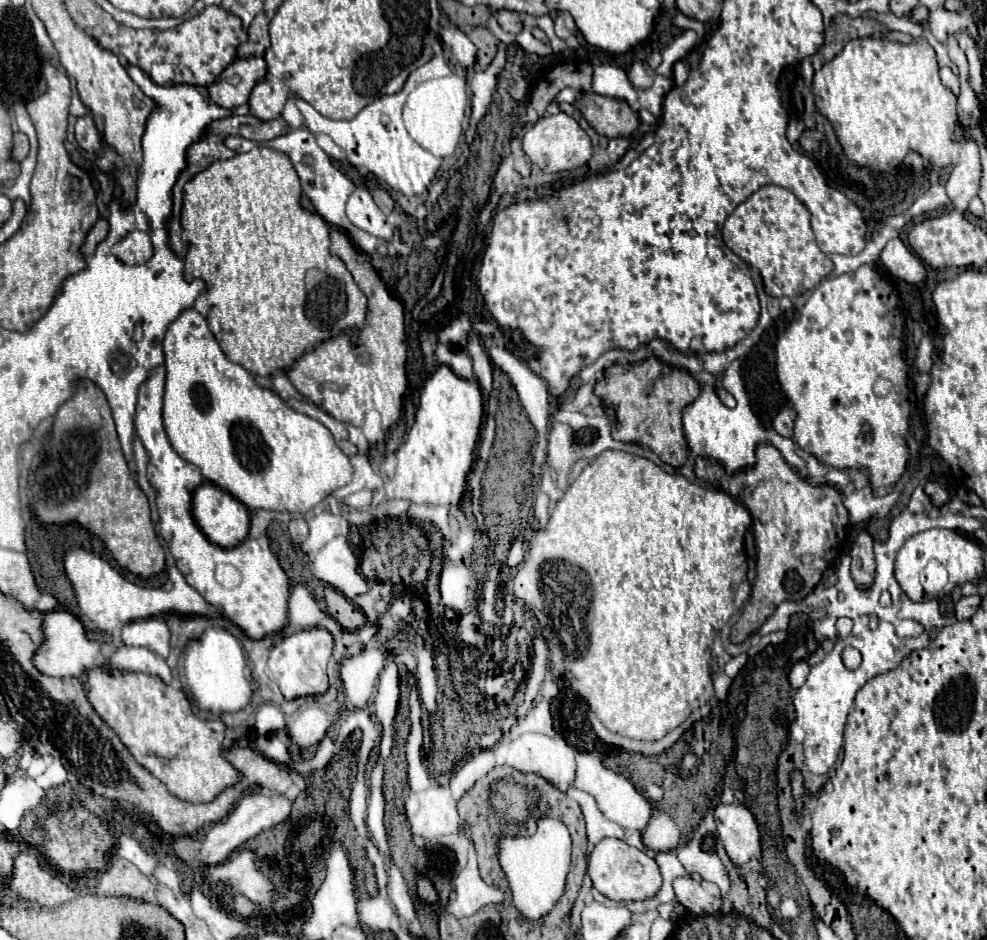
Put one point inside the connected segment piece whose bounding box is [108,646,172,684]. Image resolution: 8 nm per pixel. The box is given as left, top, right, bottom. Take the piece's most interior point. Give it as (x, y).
(142, 660)

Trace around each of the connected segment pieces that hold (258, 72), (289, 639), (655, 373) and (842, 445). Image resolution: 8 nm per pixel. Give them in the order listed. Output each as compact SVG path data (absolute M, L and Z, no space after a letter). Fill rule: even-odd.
M254 56L248 60L236 60L220 74L220 78L212 86L208 86L210 98L222 108L238 108L248 102L252 88L256 86L256 82L264 80L264 76L264 58Z
M312 628L312 630L300 630L292 636L284 636L272 646L268 666L286 700L294 700L300 696L312 696L312 694L324 694L328 690L326 664L332 652L332 644L334 640L328 630Z
M648 358L642 364L628 368L614 364L604 372L594 394L602 400L607 412L616 412L616 424L612 426L614 440L636 442L658 454L658 458L672 468L680 468L686 462L688 444L682 428L682 410L700 394L700 386L690 374L672 370L656 358Z
M864 264L860 266L856 272L852 274L842 274L836 278L830 278L820 282L816 286L816 290L812 292L812 296L808 298L808 302L804 304L804 308L800 310L800 316L796 322L792 322L784 334L778 338L776 342L776 374L778 374L778 382L782 386L782 392L788 396L788 400L792 402L794 410L796 410L796 420L794 420L794 434L792 440L808 454L814 454L822 464L830 466L830 468L854 468L854 470L866 470L868 478L870 478L870 486L872 486L872 494L874 496L884 496L888 492L894 490L894 486L900 482L910 452L908 452L908 438L910 438L910 412L912 412L912 404L910 404L910 390L908 390L908 366L904 362L904 344L900 334L903 332L905 314L904 309L899 305L899 295L894 285L886 279L874 264Z

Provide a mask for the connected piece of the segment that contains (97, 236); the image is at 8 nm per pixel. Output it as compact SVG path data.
M98 220L98 222L90 228L90 232L86 234L86 240L84 240L82 248L80 248L82 256L92 256L92 252L94 252L96 246L106 238L106 234L108 234L108 222L106 222L106 220Z

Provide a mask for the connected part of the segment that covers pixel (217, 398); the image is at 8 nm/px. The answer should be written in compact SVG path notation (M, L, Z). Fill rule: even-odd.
M188 308L188 310L184 310L172 324L170 324L170 328L168 328L168 332L166 332L166 338L164 338L164 356L166 356L166 370L168 370L168 374L166 374L166 394L164 394L164 428L166 428L166 434L168 434L168 440L170 440L170 444L172 444L172 448L184 458L184 460L188 460L188 462L192 462L194 466L198 466L200 468L200 472L202 472L202 476L206 478L206 480L210 480L210 482L214 482L216 486L220 486L222 490L226 490L228 494L232 494L236 500L240 500L242 504L246 504L250 510L260 510L260 508L264 508L264 510L272 510L276 512L276 517L273 520L278 520L284 524L288 524L293 516L304 516L306 522L308 522L309 530L310 530L310 518L314 518L314 516L318 516L318 514L322 514L322 512L332 512L334 516L342 516L346 522L348 520L342 515L342 505L334 496L334 490L338 490L338 488L342 488L342 486L346 486L350 480L354 477L354 468L351 463L351 459L336 446L336 442L334 442L334 438L332 438L332 434L330 434L330 430L322 424L322 422L318 422L318 420L314 420L314 418L310 418L310 416L306 416L306 414L300 414L300 412L296 412L296 410L292 410L276 392L272 392L272 390L268 390L268 388L262 388L262 386L258 386L256 384L256 380L254 380L254 376L250 374L250 372L246 372L242 366L238 366L238 364L234 364L234 362L230 362L226 356L224 356L224 352L222 352L222 348L220 348L220 344L218 344L218 340L216 340L216 336L212 334L212 330L210 330L210 326L208 326L208 322L206 322L206 318L204 316L200 316L194 308Z

